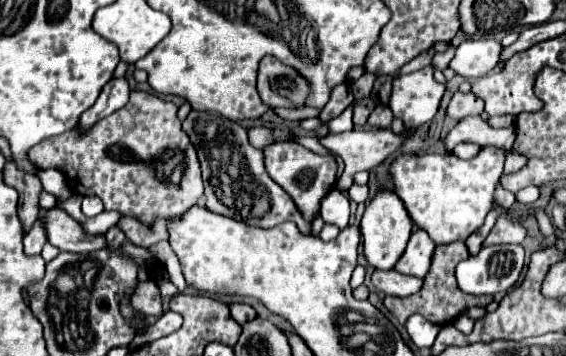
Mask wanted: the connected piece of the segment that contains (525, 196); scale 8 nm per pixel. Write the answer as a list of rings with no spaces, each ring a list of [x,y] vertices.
[[[531,185],[527,189],[522,189],[517,192],[515,196],[520,203],[533,203],[539,198],[540,190],[538,187]]]

